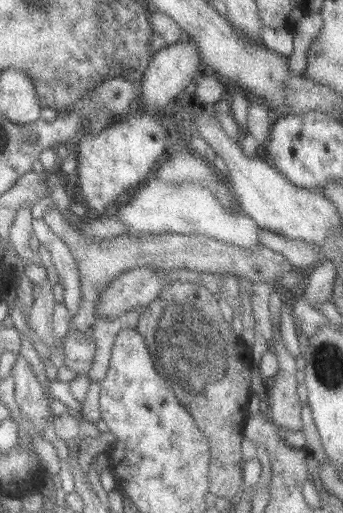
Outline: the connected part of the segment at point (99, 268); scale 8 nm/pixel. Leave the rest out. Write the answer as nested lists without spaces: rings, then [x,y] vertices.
[[[55,208],[44,212],[42,221],[48,230],[60,238],[62,243],[68,246],[68,254],[72,254],[76,270],[78,270],[78,282],[81,292],[79,309],[73,314],[69,329],[72,331],[88,333],[91,335],[92,325],[95,322],[95,309],[93,308],[97,294],[104,289],[115,277],[120,274],[139,267],[152,267],[156,271],[178,271],[189,270],[199,275],[216,275],[226,273],[239,281],[251,283],[272,282],[274,277],[280,277],[292,266],[282,256],[271,252],[265,246],[255,244],[254,246],[240,248],[239,246],[218,242],[198,234],[148,234],[140,237],[120,235],[110,239],[94,241],[84,239],[76,228],[69,226]]]

